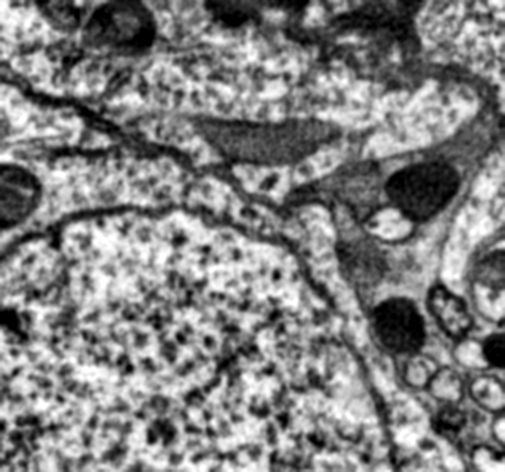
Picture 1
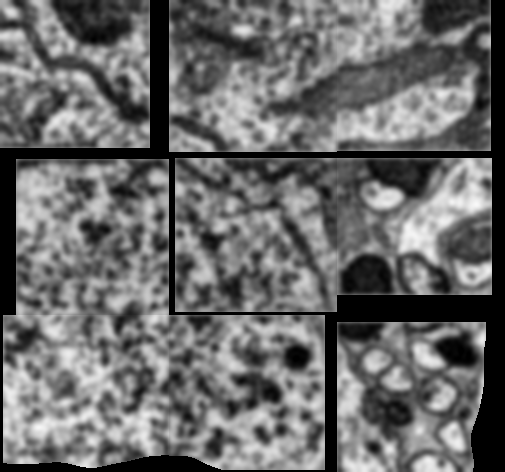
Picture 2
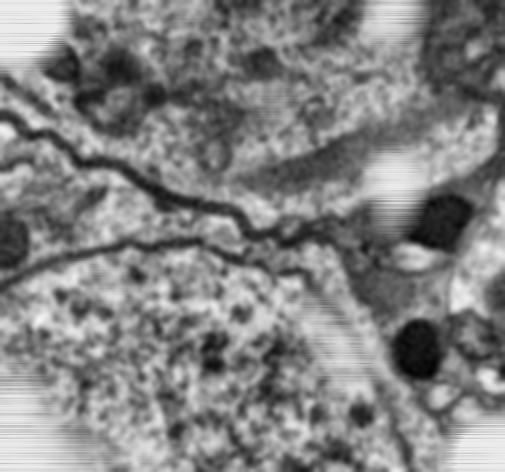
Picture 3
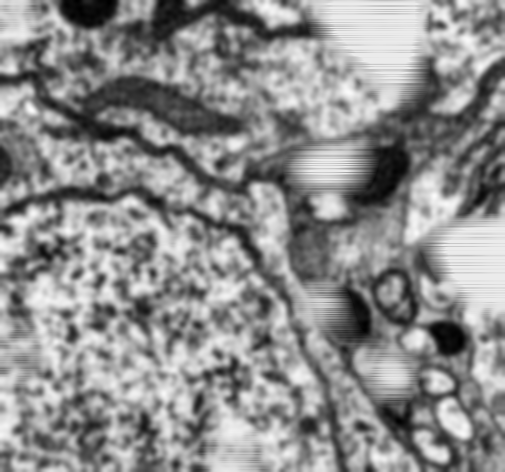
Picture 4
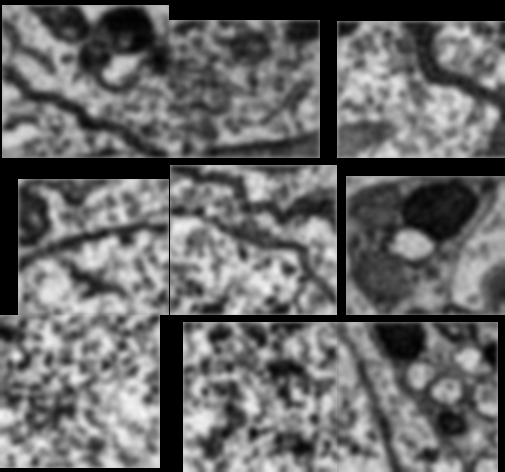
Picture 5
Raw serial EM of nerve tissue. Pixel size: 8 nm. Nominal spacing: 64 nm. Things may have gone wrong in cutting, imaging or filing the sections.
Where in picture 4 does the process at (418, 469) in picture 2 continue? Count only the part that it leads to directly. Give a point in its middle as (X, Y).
(428, 445)

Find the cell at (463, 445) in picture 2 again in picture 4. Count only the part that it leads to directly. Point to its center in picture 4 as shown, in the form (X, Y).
(456, 423)

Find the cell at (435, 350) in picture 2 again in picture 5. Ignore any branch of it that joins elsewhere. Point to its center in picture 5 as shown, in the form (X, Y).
(472, 360)

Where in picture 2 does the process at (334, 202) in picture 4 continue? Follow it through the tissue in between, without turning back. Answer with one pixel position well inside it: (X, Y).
(382, 197)

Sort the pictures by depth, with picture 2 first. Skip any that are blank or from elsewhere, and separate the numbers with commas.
2, 3, 5, 1, 4

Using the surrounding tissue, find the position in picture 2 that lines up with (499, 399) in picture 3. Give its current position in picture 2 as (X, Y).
(427, 373)

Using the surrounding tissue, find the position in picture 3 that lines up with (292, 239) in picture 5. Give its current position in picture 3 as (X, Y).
(294, 266)

